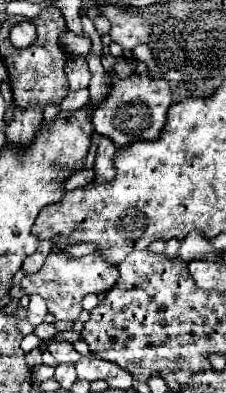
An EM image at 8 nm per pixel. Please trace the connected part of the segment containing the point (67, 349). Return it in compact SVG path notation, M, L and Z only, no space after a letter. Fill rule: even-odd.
M68 340L50 342L50 344L48 344L48 350L50 350L50 354L56 358L56 362L78 362L78 360L82 358Z

